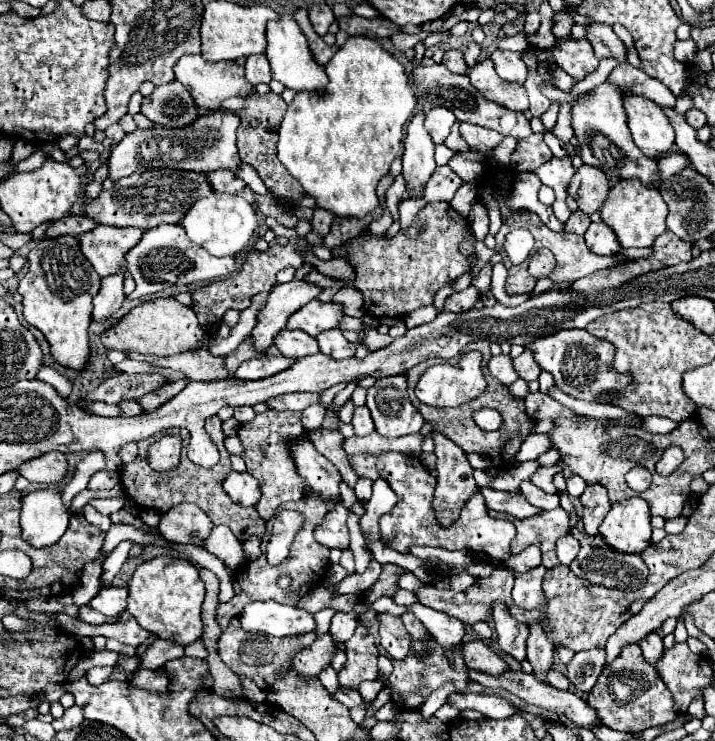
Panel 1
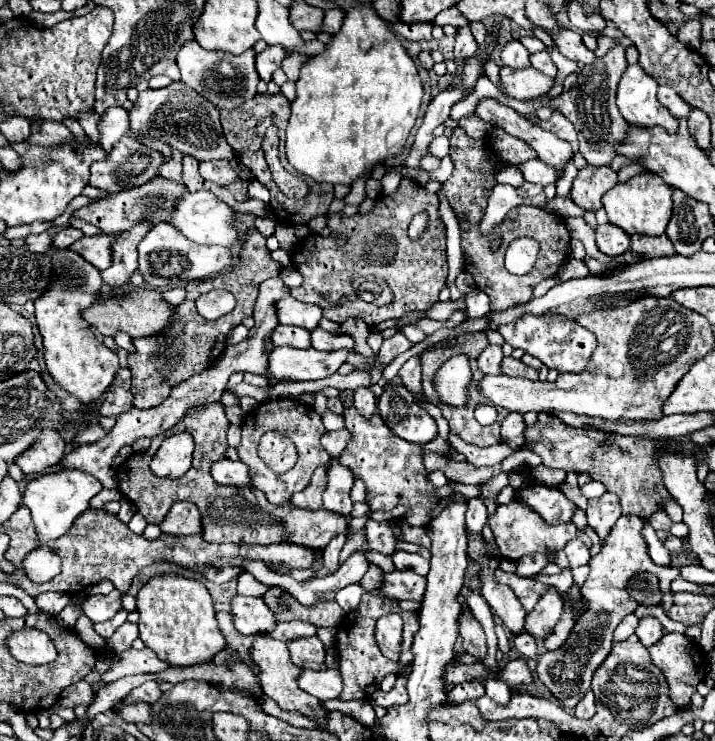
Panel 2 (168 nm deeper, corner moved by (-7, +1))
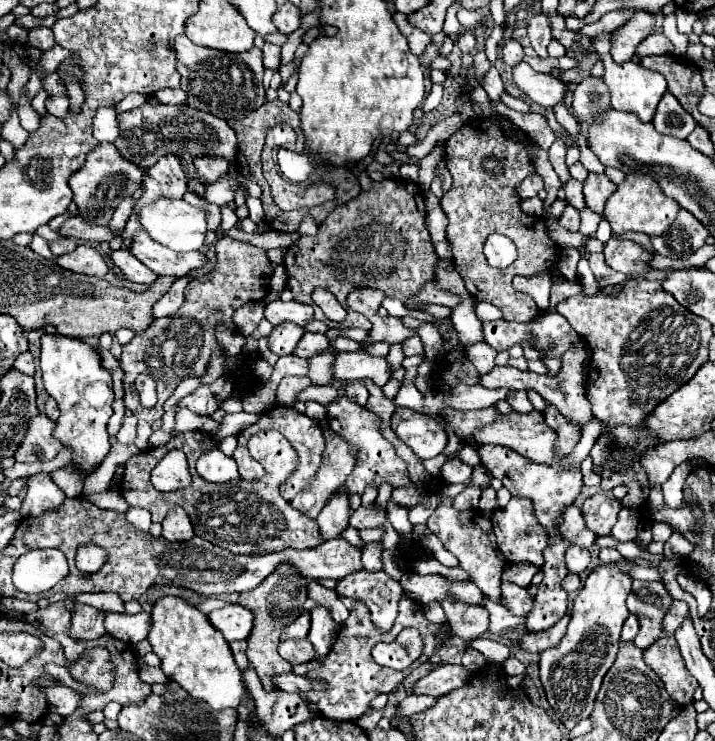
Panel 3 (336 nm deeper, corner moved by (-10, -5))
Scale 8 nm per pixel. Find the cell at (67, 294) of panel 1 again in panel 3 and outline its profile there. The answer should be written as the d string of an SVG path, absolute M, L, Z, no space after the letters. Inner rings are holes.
M42 336L40 368L46 392L56 400L60 416L56 420L54 438L72 452L72 464L82 472L94 472L110 452L110 436L106 430L108 418L112 416L112 376L102 368L98 352L78 338L66 336Z

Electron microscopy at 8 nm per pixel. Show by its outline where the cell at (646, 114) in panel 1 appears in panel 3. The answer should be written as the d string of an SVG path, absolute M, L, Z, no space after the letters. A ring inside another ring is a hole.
M602 32L594 38L594 50L600 56L602 64L604 64L604 74L602 80L608 86L608 92L612 96L612 108L616 110L626 110L626 112L636 112L642 122L650 122L654 116L654 110L658 106L658 102L662 100L664 92L666 92L666 80L662 74L652 72L648 68L644 68L638 62L624 62L624 64L614 64L614 60L610 58L610 34Z

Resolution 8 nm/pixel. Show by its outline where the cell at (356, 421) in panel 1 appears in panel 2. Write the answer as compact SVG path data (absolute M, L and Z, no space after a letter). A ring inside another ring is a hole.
M369 388L355 390L355 408L361 416L371 416L377 412L377 398Z

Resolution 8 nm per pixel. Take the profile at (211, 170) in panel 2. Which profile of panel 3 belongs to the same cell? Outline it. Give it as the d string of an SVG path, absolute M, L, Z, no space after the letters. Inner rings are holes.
M198 156L194 158L194 166L198 170L198 174L202 174L204 178L208 178L208 182L216 182L220 176L224 176L228 172L228 162L226 158L210 158L210 156Z

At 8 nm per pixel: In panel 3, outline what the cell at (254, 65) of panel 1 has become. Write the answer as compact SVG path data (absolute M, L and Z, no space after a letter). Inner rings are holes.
M264 44L262 52L264 52L264 66L266 68L278 68L280 66L280 46Z

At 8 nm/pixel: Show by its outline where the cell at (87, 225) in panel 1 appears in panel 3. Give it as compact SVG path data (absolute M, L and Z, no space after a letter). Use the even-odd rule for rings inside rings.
M60 238L60 240L50 242L50 250L52 250L54 256L68 254L68 252L72 252L76 246L78 246L78 244L76 244L76 240L72 240L72 238Z

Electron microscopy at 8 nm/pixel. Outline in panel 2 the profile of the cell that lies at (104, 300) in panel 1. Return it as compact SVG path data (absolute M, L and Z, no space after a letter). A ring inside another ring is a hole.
M147 224L133 226L129 232L123 232L113 242L113 264L101 272L103 282L111 288L127 288L133 272L137 270L137 244L149 232Z

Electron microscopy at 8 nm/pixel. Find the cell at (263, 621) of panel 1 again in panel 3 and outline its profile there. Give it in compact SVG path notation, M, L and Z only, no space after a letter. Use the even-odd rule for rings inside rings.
M230 604L220 610L212 610L208 614L208 620L214 624L216 630L222 632L222 636L232 642L232 640L244 640L248 638L254 622L254 614L240 604Z

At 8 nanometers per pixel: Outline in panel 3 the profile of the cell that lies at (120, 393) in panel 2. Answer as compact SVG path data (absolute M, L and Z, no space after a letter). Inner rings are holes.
M96 346L96 352L100 354L100 360L102 360L104 368L112 374L112 380L114 380L114 394L116 394L116 398L122 398L122 396L124 396L124 386L122 386L122 378L124 378L124 374L122 374L122 368L120 368L118 360L110 354L110 350L104 350L104 348L100 348L100 346Z

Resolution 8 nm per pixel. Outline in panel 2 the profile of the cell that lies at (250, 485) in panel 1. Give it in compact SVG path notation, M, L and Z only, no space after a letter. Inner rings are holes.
M223 458L223 460L215 462L211 466L211 476L223 486L231 484L231 486L237 486L237 488L247 488L247 484L251 484L247 464L243 464L241 460L233 462L229 458Z

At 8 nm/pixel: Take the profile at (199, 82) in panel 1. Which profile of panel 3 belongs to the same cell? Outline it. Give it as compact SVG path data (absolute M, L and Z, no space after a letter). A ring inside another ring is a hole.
M186 34L174 38L176 52L176 70L182 76L182 90L188 94L190 106L214 114L218 118L244 118L248 112L264 104L264 86L262 86L262 50L252 48L242 54L228 54L204 46L196 46L188 40Z

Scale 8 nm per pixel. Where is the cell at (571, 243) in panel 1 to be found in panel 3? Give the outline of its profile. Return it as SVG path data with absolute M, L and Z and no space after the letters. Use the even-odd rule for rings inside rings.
M476 118L472 122L464 122L464 126L446 140L446 166L454 176L454 184L442 198L442 210L450 220L448 238L454 252L454 268L462 276L466 290L474 296L474 300L486 300L498 306L506 320L530 322L538 316L538 306L530 296L518 294L512 288L512 278L516 274L532 276L542 272L550 262L556 260L560 248L550 240L542 218L526 216L518 208L514 188L536 170L524 132L514 124L510 126L510 132L514 132L512 138L508 136L506 128L500 126L500 118ZM486 154L494 154L496 158L504 160L506 168L502 174L490 176L482 168ZM494 232L508 236L518 250L518 258L504 270L492 268L482 252L486 238Z

